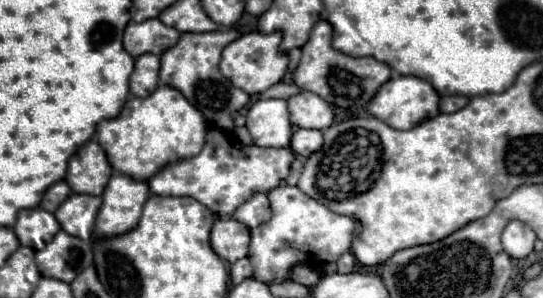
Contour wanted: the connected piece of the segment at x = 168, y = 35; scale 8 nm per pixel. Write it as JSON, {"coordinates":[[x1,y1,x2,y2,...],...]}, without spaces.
{"coordinates":[[159,18,145,20,141,24,129,22,129,26,125,28,123,46,133,58,147,54,147,52,161,56,165,50,169,50,177,44,179,36,181,36,181,32,173,30,171,26,165,26]]}

